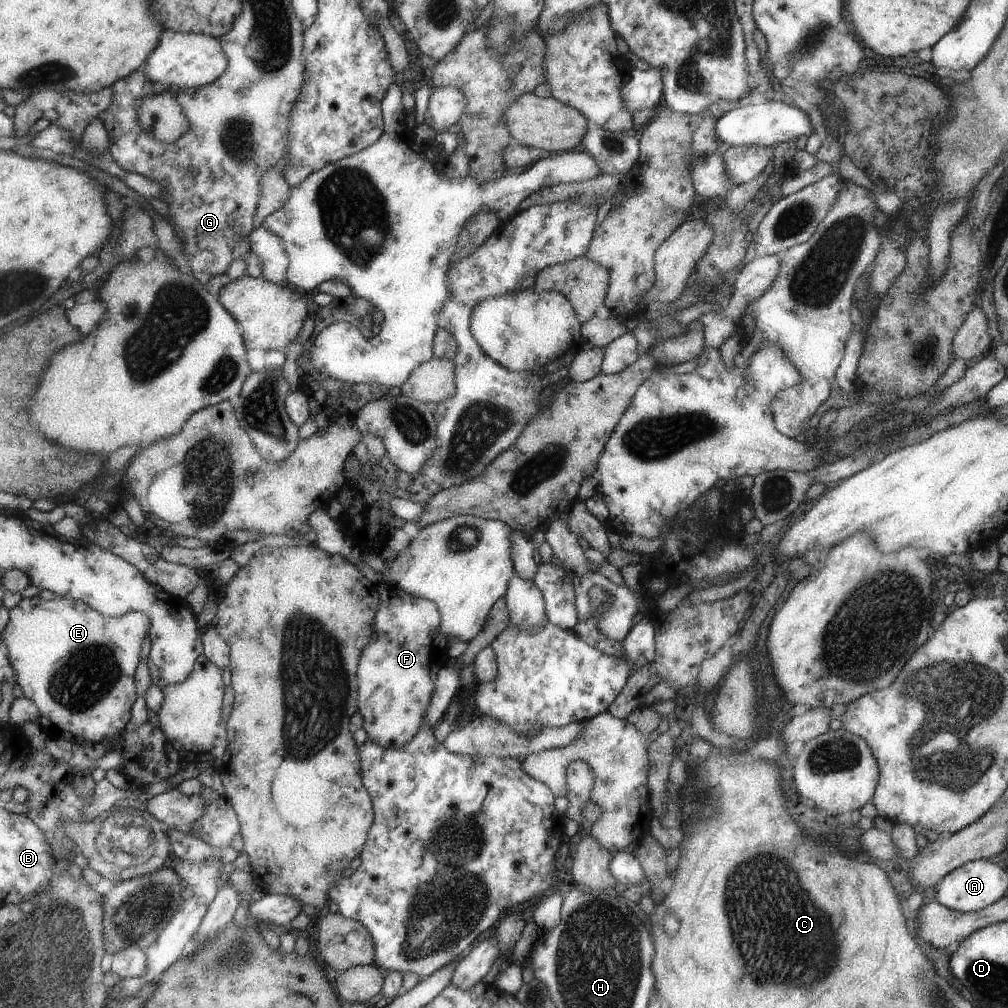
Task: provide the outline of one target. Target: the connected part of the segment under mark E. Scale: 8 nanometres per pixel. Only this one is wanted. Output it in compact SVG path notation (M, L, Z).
M22 597L10 612L10 621L3 632L8 655L17 673L16 682L23 694L31 697L40 708L39 724L48 738L70 738L80 744L109 743L121 736L129 720L131 704L135 702L133 672L139 660L139 644L150 628L150 616L145 611L129 611L122 617L108 617L89 604L66 597L43 600Z

